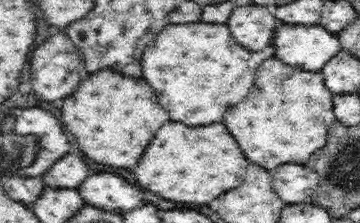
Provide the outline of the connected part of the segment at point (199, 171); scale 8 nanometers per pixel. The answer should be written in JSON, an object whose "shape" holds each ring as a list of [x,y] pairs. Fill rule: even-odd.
{"shape":[[[166,122],[142,154],[136,178],[138,184],[162,198],[208,204],[220,194],[242,184],[246,168],[248,162],[242,150],[222,122],[214,122],[208,128],[190,128],[182,122]]]}

